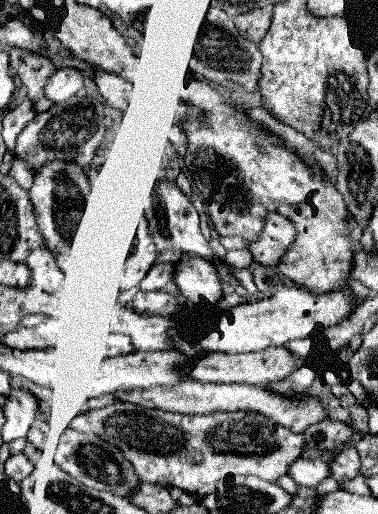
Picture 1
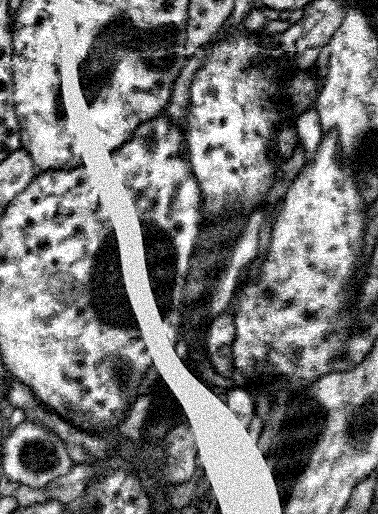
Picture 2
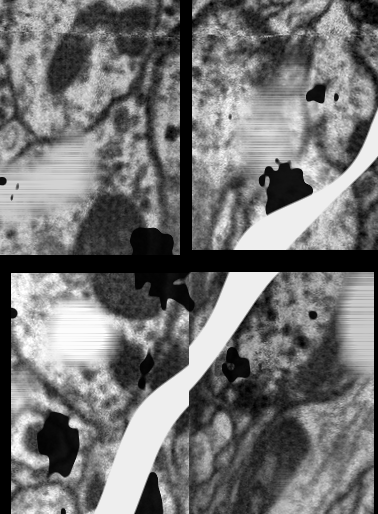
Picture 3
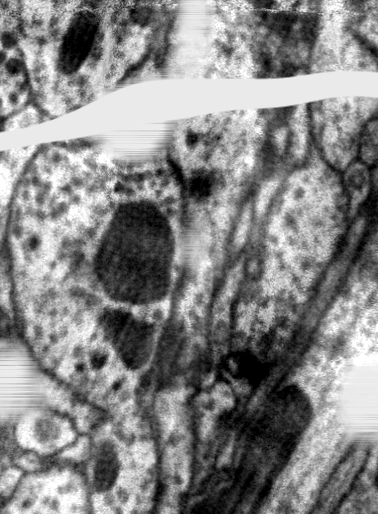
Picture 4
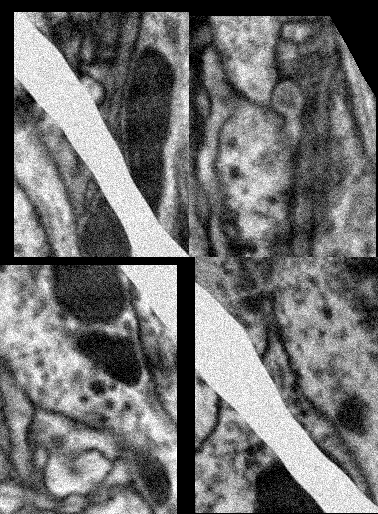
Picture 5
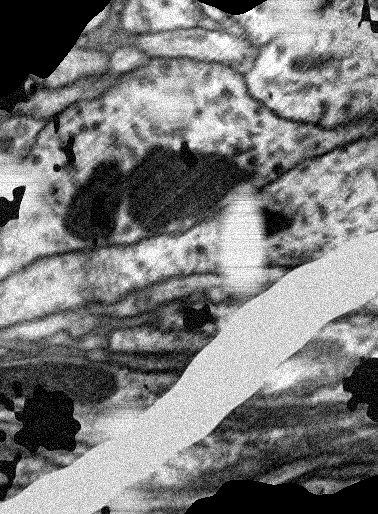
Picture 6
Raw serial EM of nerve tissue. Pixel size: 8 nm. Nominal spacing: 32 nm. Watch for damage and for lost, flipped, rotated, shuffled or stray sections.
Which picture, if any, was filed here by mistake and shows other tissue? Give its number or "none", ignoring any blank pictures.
1

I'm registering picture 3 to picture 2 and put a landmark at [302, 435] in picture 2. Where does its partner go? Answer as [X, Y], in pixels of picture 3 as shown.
[275, 458]

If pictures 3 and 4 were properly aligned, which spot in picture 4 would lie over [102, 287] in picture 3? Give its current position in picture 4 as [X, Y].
[108, 276]

